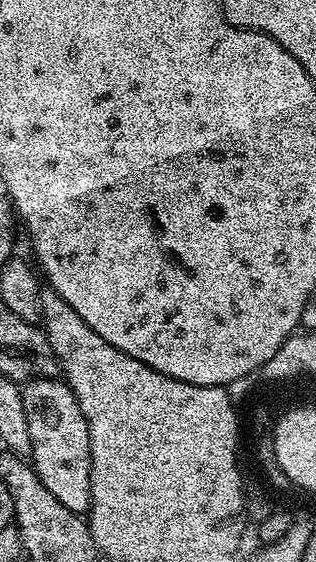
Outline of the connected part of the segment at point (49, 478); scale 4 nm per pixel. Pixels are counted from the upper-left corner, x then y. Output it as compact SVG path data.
M36 378L22 386L24 412L28 415L28 436L32 436L30 458L36 473L72 512L85 515L90 509L90 441L88 420L80 412L80 404L65 381L58 378Z

